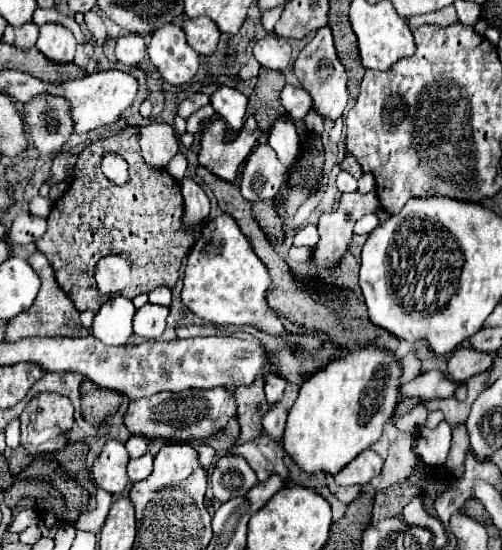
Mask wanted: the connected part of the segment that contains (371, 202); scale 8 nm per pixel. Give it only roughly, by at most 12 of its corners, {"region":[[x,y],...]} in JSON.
{"region":[[376,192],[342,194],[338,210],[320,216],[316,266],[336,266],[354,224],[374,214]]}

